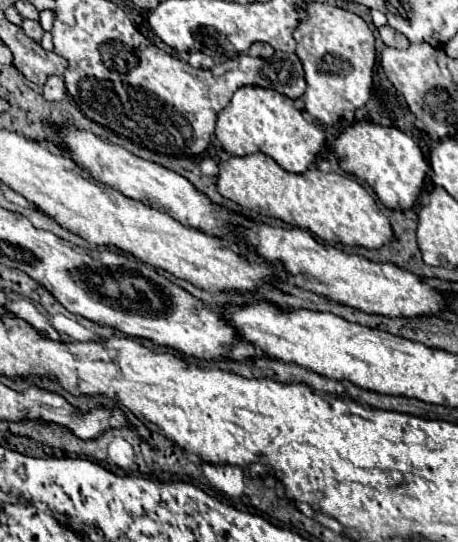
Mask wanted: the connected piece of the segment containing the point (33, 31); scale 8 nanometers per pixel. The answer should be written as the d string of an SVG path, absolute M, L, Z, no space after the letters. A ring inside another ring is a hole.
M24 20L24 22L22 22L22 30L24 30L32 40L42 40L44 30L42 30L42 26L40 26L38 20Z

